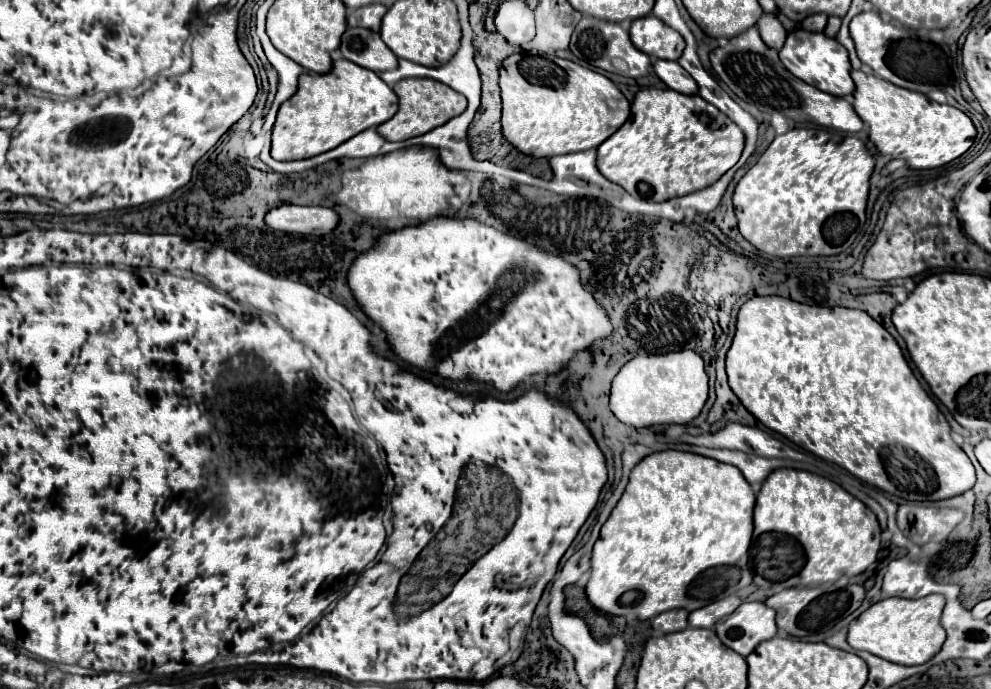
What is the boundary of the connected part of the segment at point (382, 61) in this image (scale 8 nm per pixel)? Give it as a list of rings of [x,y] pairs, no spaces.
[[[348,28],[342,36],[340,52],[346,60],[372,72],[394,70],[398,66],[396,54],[382,42],[380,34],[366,28]]]

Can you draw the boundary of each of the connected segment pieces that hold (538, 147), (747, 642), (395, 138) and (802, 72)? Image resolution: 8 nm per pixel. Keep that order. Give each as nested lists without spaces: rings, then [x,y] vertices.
[[[516,52],[502,62],[500,68],[502,90],[502,134],[522,154],[534,158],[552,158],[558,154],[582,152],[598,148],[608,136],[612,136],[630,116],[630,102],[606,76],[584,68],[576,62],[562,60],[558,56],[544,58],[540,54]]]
[[[744,602],[734,614],[716,624],[716,634],[722,644],[746,658],[760,642],[776,634],[776,610],[762,602]]]
[[[406,78],[394,86],[394,92],[400,98],[400,108],[388,122],[384,122],[376,128],[378,134],[390,142],[400,142],[400,140],[412,138],[412,136],[426,134],[432,128],[446,124],[450,118],[454,118],[466,110],[466,98],[462,94],[458,94],[456,90],[452,90],[450,86],[440,84],[436,80]]]
[[[802,28],[792,30],[786,38],[784,48],[780,50],[780,60],[786,66],[786,70],[790,70],[796,78],[820,88],[822,92],[828,92],[832,96],[850,96],[854,92],[848,50],[844,50],[844,46],[840,46],[840,42],[836,42],[834,38],[828,38],[826,34],[806,32]]]

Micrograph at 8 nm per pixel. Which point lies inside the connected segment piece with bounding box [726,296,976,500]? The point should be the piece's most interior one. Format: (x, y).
(834, 381)

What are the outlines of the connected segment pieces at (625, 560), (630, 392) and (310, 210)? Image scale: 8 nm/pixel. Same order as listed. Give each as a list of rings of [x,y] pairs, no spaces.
[[[664,450],[664,452],[656,452],[646,456],[640,464],[636,464],[636,468],[630,474],[630,484],[626,486],[626,492],[622,494],[620,502],[616,504],[616,508],[612,510],[610,518],[606,520],[606,524],[602,526],[600,532],[600,540],[594,544],[594,554],[592,554],[592,576],[586,584],[586,594],[588,600],[602,612],[606,614],[614,614],[614,616],[636,616],[640,620],[650,620],[656,614],[674,610],[674,608],[684,608],[688,612],[700,608],[700,606],[708,606],[710,602],[716,602],[720,598],[732,596],[736,590],[740,590],[742,586],[748,586],[748,582],[742,580],[742,576],[750,570],[748,568],[748,560],[750,560],[750,544],[752,544],[752,510],[754,510],[754,502],[756,496],[752,492],[752,488],[748,486],[746,478],[742,476],[740,470],[736,470],[736,466],[732,464],[720,464],[712,458],[704,458],[692,452],[678,452],[678,450]]]
[[[694,350],[636,356],[614,378],[610,408],[616,418],[630,426],[690,424],[708,398],[708,374]]]
[[[280,204],[278,208],[270,210],[264,220],[274,230],[290,234],[312,234],[312,236],[328,234],[340,222],[338,214],[332,208],[294,206],[294,204]]]

